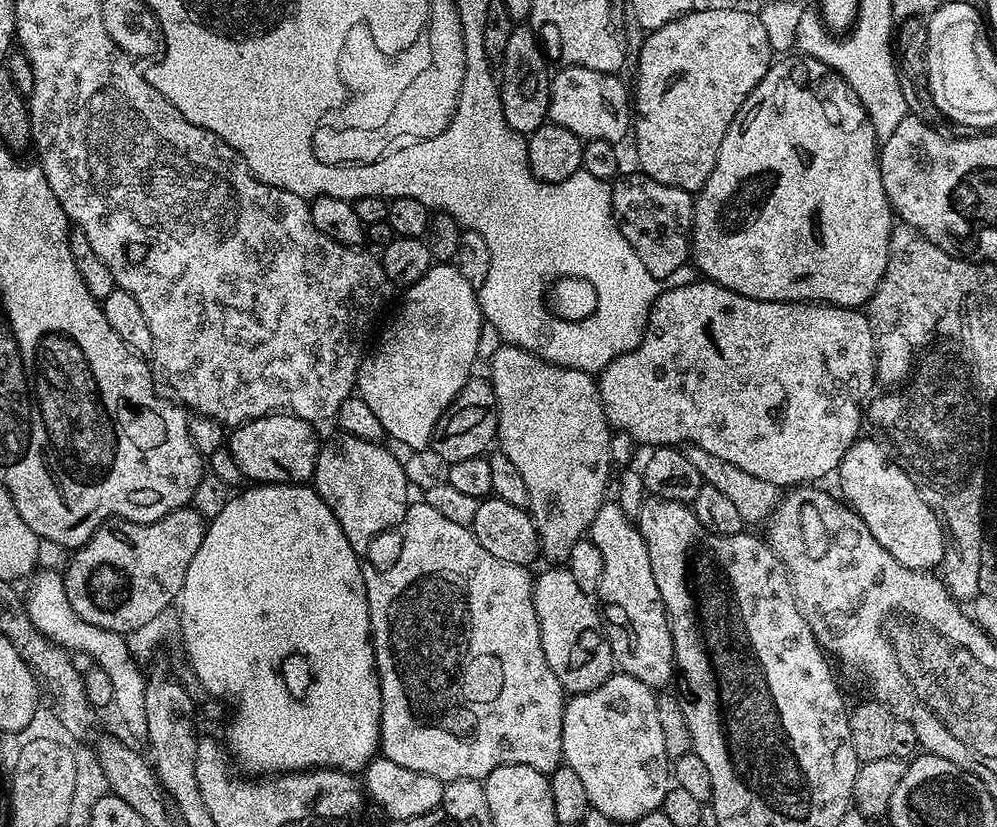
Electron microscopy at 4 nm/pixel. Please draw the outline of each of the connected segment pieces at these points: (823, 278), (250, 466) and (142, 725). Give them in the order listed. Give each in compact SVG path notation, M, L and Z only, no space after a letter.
M788 54L770 65L762 82L758 82L758 86L754 86L746 102L742 102L738 114L734 114L734 122L730 122L722 138L722 146L718 146L718 158L714 162L714 170L710 170L710 178L706 178L699 192L695 193L690 260L693 265L696 263L696 268L704 275L701 277L705 281L721 284L726 290L737 292L746 298L815 302L833 304L839 308L859 309L872 299L881 278L884 277L893 227L892 204L886 198L886 190L882 186L878 141L862 102L858 102L848 83L822 62L809 56Z
M273 414L245 424L235 425L227 437L226 446L238 462L238 470L256 484L303 484L307 485L316 475L316 455L320 453L321 441L316 441L316 432L311 423L291 414Z
M41 571L40 577L26 591L26 605L32 625L48 640L54 641L69 653L88 652L97 666L112 679L112 692L117 696L116 708L124 719L124 724L132 732L147 733L146 724L146 686L148 680L141 661L130 650L127 639L121 633L107 632L74 614L74 606L66 598L64 577L59 571Z

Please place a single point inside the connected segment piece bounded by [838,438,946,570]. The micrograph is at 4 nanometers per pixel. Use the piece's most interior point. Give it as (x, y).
(884, 495)

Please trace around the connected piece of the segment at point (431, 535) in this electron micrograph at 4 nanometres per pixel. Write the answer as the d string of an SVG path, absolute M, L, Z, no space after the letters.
M425 502L409 503L402 531L404 541L400 544L400 553L389 568L381 572L375 572L370 566L364 568L364 589L368 591L368 613L372 623L372 648L376 652L376 675L380 682L379 751L406 770L430 774L442 782L462 778L483 781L484 777L503 764L521 764L545 774L551 773L562 760L560 730L566 693L558 678L554 678L546 666L546 658L542 654L540 631L532 605L533 577L528 576L529 569L519 564L502 562L494 558L494 554L486 554L486 550L482 550L482 546L478 546L472 537L471 527L450 522Z

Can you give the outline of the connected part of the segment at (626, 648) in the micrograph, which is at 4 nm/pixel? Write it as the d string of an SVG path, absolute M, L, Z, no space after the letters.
M605 502L598 514L594 514L594 520L586 532L592 547L600 556L602 578L598 600L600 596L599 603L605 604L605 608L602 608L602 620L610 633L615 667L623 675L638 678L638 682L650 689L667 689L664 687L674 680L668 613L664 610L658 586L649 568L648 551L639 527L625 516L619 503Z

